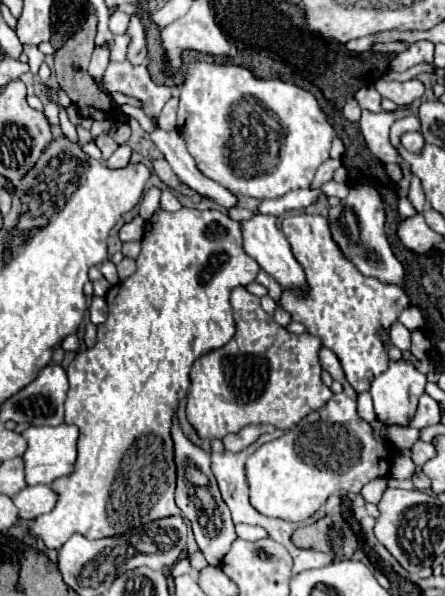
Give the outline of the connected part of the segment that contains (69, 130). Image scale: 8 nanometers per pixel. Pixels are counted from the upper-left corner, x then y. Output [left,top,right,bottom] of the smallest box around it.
[59,110,77,142]

